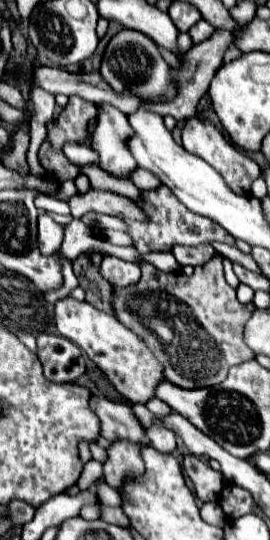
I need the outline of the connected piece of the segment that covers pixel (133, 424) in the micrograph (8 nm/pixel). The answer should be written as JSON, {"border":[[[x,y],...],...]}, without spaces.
{"border":[[[92,397],[90,407],[102,421],[100,435],[104,439],[108,439],[108,441],[126,439],[126,441],[134,441],[138,445],[140,443],[148,445],[148,447],[152,445],[130,405],[116,403],[116,401],[110,401],[104,397]]]}

